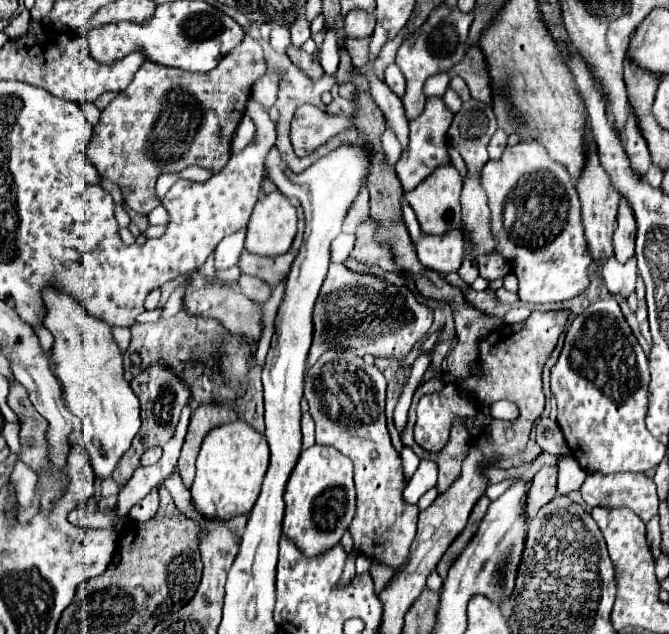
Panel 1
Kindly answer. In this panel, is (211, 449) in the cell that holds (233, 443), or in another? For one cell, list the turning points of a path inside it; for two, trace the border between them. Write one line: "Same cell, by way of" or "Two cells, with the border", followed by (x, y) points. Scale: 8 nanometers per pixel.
Same cell, by way of (222, 449)

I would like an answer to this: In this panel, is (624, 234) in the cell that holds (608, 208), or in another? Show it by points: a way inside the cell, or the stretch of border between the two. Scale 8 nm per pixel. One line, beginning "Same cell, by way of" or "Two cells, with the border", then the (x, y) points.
Two cells, with the border (615, 257), (613, 235), (616, 225), (616, 218), (619, 212), (619, 205), (622, 202)

